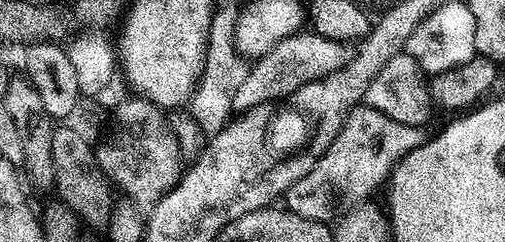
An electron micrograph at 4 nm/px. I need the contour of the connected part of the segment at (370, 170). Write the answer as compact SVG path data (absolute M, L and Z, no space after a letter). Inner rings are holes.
M360 103L351 110L331 146L317 159L315 166L285 194L286 208L314 221L334 222L348 209L366 202L375 188L388 180L391 170L409 151L422 145L424 130L417 125L397 123L387 115Z

